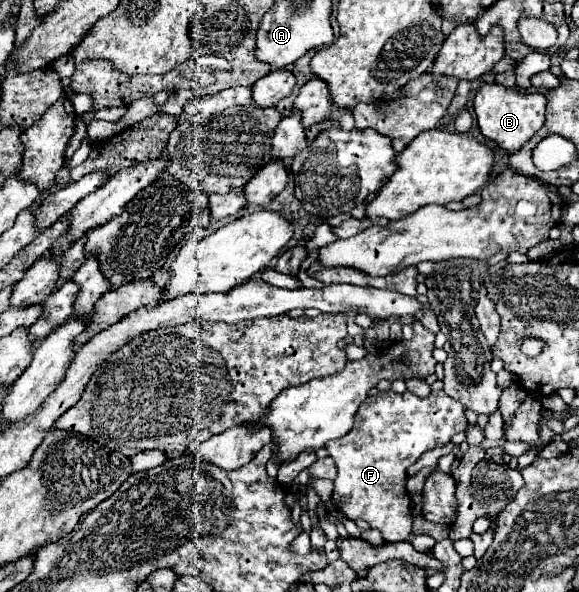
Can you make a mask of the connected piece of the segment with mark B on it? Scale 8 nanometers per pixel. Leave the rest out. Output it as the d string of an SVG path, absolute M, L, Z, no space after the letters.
M482 84L474 98L474 112L482 136L496 142L506 154L514 154L544 126L546 98L542 94L528 94L524 90L504 88L500 84Z

